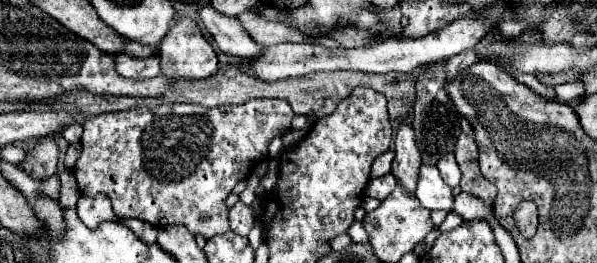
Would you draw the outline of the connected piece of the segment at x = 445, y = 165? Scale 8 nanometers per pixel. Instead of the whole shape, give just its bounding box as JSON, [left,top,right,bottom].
[436,153,460,187]

